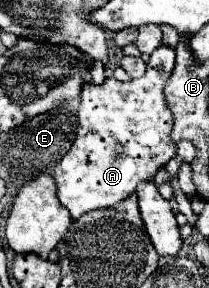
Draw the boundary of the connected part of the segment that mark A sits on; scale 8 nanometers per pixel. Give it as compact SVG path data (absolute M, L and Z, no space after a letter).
M160 46L152 52L146 74L138 80L118 82L114 78L106 78L104 84L86 82L82 88L82 102L78 108L78 130L76 138L66 152L66 156L58 162L54 170L54 180L58 188L58 200L70 210L72 218L78 220L82 214L110 208L126 196L130 196L136 186L144 180L152 180L160 166L164 166L170 158L176 156L176 144L170 140L172 116L164 102L164 84L174 68L174 48Z

